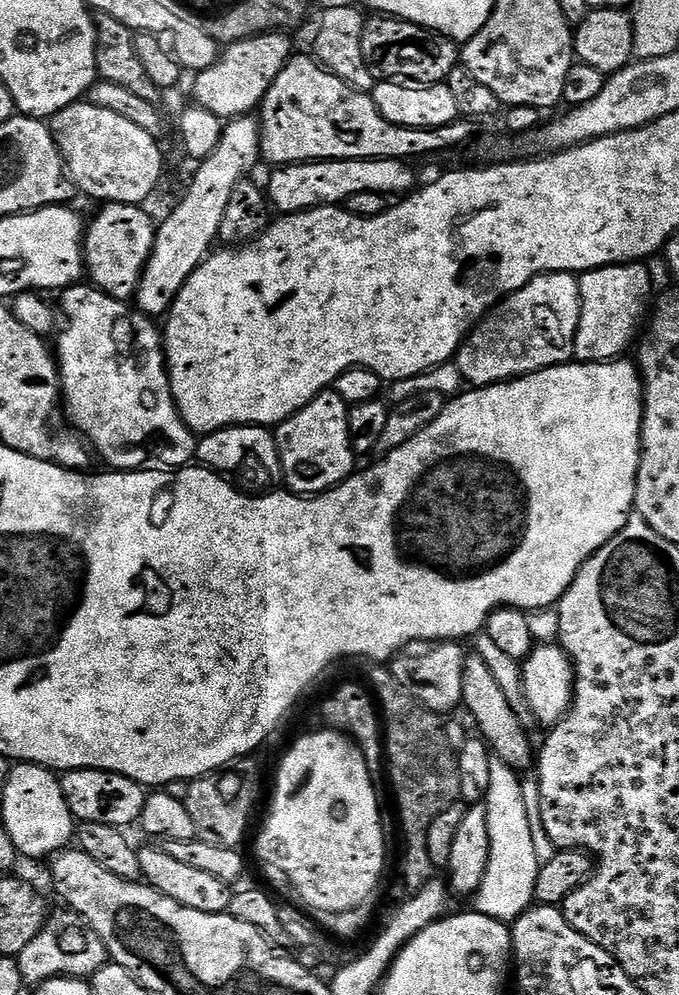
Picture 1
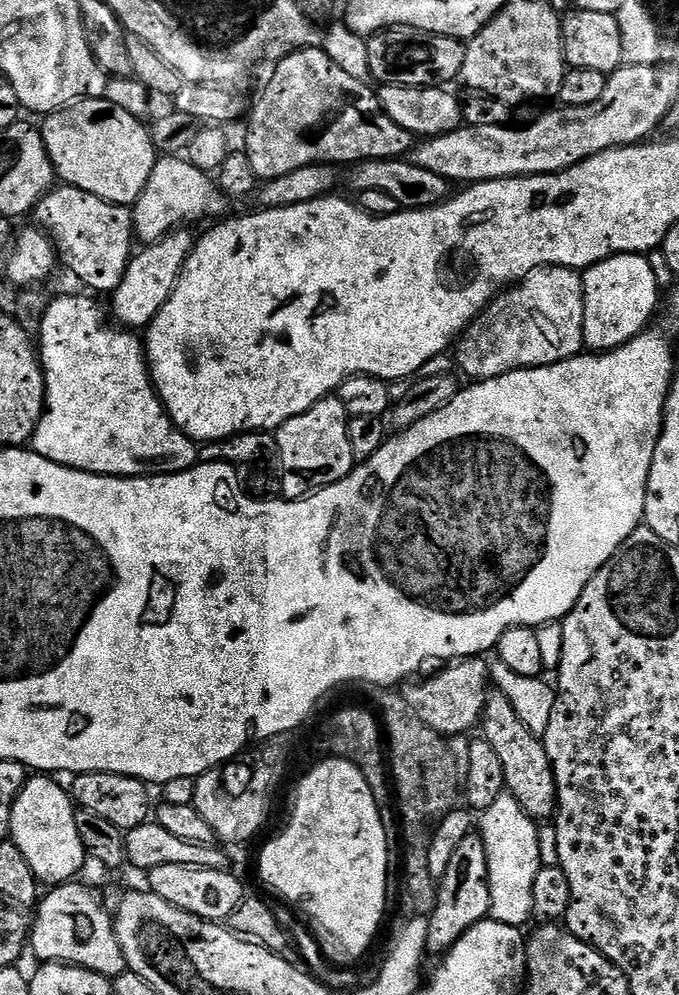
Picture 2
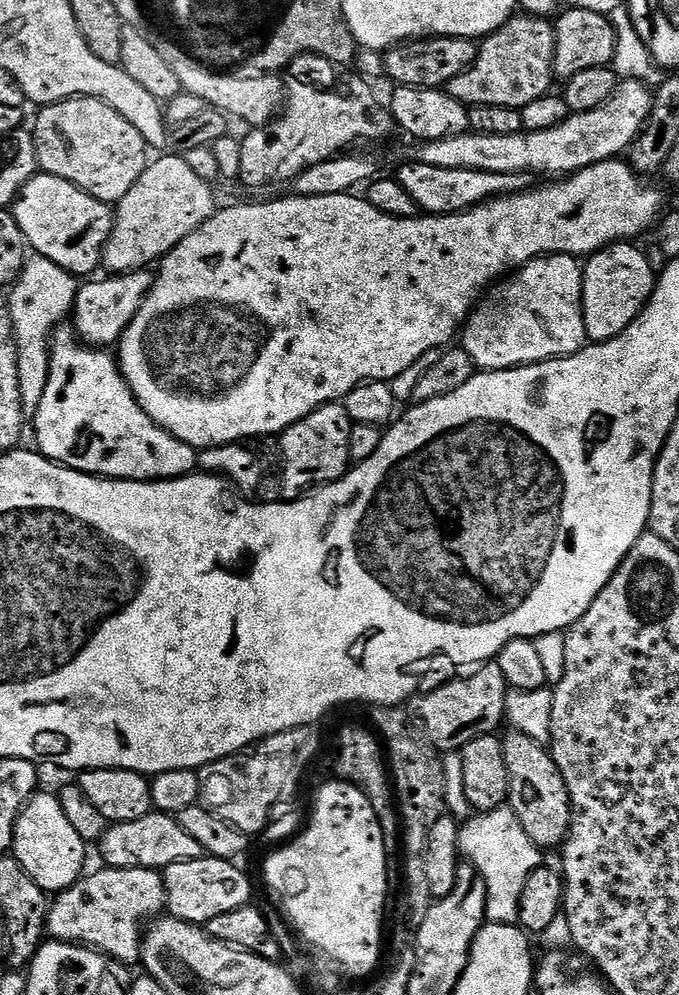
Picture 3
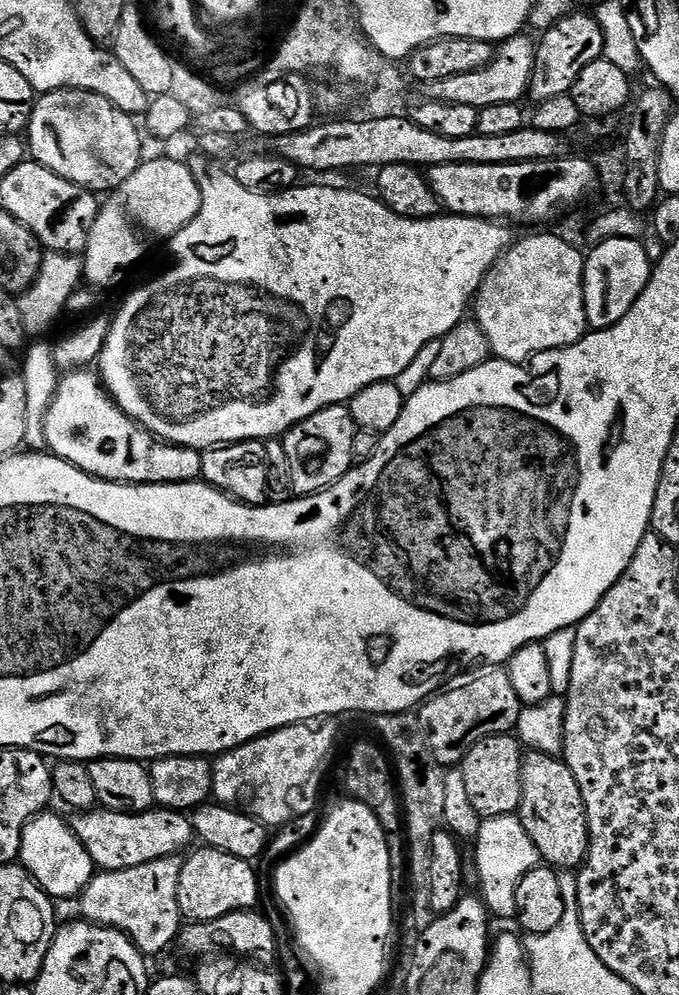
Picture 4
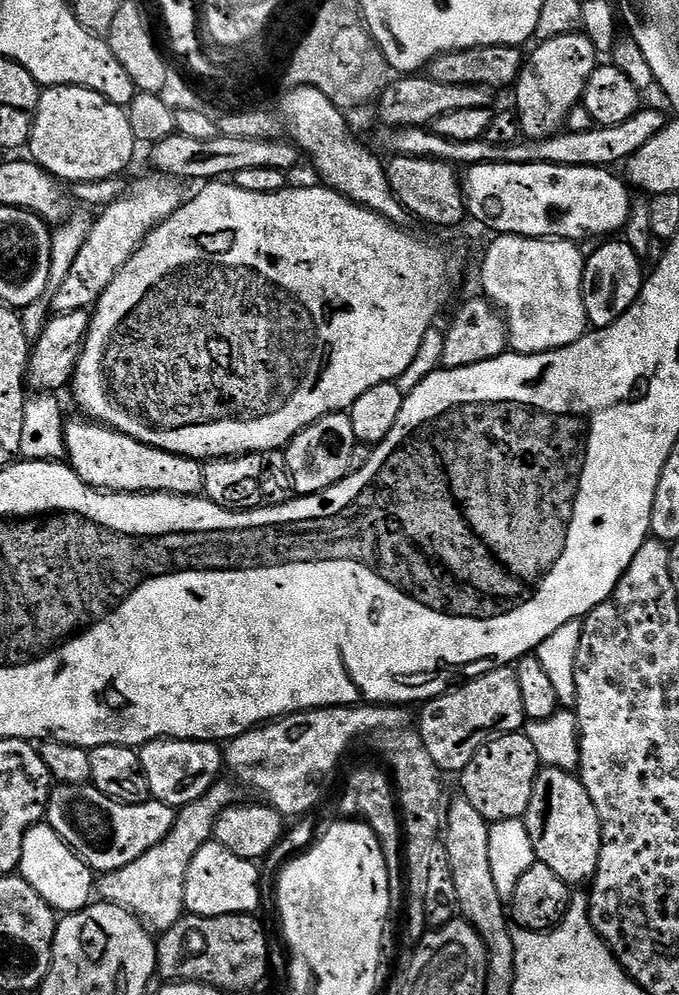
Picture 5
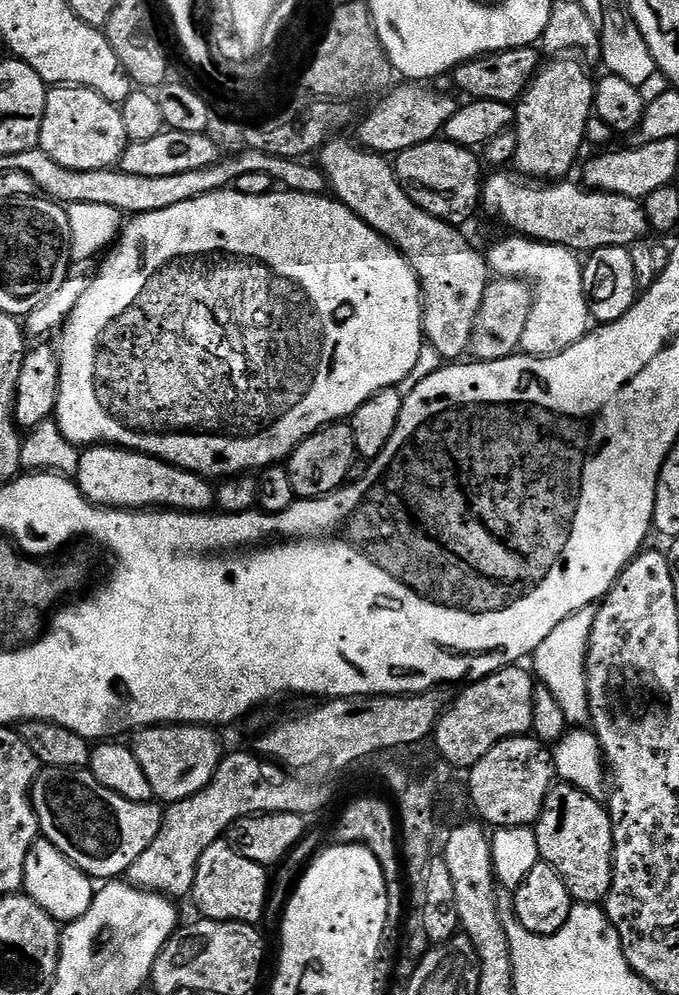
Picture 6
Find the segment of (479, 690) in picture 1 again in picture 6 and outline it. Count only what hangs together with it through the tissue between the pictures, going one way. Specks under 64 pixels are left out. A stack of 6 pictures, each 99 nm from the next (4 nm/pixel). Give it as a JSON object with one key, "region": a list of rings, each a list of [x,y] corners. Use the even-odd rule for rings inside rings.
{"region":[[[557,783],[546,794],[546,802],[534,825],[541,861],[558,870],[562,882],[566,882],[566,890],[578,904],[600,904],[608,896],[612,885],[612,823],[607,807],[601,801],[599,804],[596,799],[595,795],[574,786]]]}

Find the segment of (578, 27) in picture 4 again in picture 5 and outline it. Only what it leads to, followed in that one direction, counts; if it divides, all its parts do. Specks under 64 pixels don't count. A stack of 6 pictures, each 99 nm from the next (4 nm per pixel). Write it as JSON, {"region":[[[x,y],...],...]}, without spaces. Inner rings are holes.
{"region":[[[583,31],[562,34],[558,38],[541,40],[535,45],[533,50],[525,59],[524,68],[520,71],[514,85],[516,92],[516,105],[514,111],[520,119],[521,133],[530,140],[545,140],[551,136],[557,135],[565,127],[570,110],[574,110],[583,101],[586,82],[590,74],[598,67],[598,53],[595,50],[594,43],[584,34]]]}

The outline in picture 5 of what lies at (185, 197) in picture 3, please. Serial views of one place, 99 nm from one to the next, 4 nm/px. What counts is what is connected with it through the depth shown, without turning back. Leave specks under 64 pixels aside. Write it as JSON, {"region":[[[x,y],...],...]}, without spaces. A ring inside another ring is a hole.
{"region":[[[151,174],[152,176],[140,181],[129,194],[126,194],[114,203],[105,207],[97,216],[98,220],[91,223],[86,242],[83,243],[82,249],[78,252],[74,265],[70,268],[70,274],[66,276],[66,281],[62,286],[55,289],[53,297],[50,300],[51,309],[55,313],[72,313],[80,312],[93,307],[100,296],[109,288],[110,282],[114,280],[120,272],[121,267],[129,261],[129,258],[140,248],[140,244],[145,238],[166,218],[172,217],[184,202],[181,185],[173,177],[162,174]]]}

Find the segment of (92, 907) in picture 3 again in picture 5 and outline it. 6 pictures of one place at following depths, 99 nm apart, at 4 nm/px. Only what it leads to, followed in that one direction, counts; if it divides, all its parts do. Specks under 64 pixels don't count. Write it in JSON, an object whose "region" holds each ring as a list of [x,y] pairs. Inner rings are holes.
{"region":[[[221,778],[210,786],[210,790],[206,790],[206,794],[202,794],[202,798],[185,804],[177,811],[170,834],[166,834],[166,838],[162,838],[158,846],[142,854],[142,858],[134,858],[130,866],[99,877],[99,899],[103,903],[122,906],[128,912],[136,913],[149,929],[157,933],[169,932],[186,912],[186,870],[190,870],[194,854],[198,854],[198,850],[202,850],[202,846],[213,839],[216,823],[224,809],[237,803],[236,791],[237,785],[231,779]]]}

